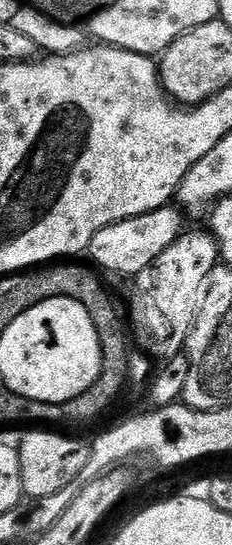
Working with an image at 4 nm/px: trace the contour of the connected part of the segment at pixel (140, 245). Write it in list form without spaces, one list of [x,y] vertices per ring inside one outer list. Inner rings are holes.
[[[167,205],[150,215],[141,215],[135,219],[120,221],[116,225],[100,229],[100,233],[96,233],[96,237],[90,243],[88,255],[91,255],[104,270],[111,271],[114,275],[129,275],[129,277],[135,277],[141,274],[142,271],[153,267],[154,260],[158,259],[166,249],[177,242],[179,236],[183,234],[182,219],[172,208],[173,206]]]

